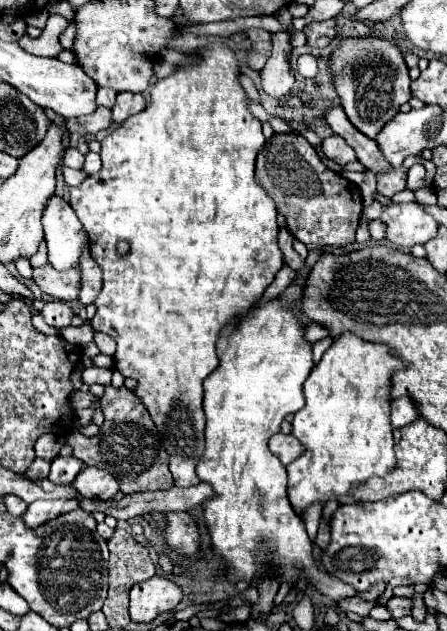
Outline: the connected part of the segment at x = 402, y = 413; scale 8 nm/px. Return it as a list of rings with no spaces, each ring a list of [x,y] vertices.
[[[410,398],[392,400],[392,428],[404,428],[418,418],[418,410]]]

